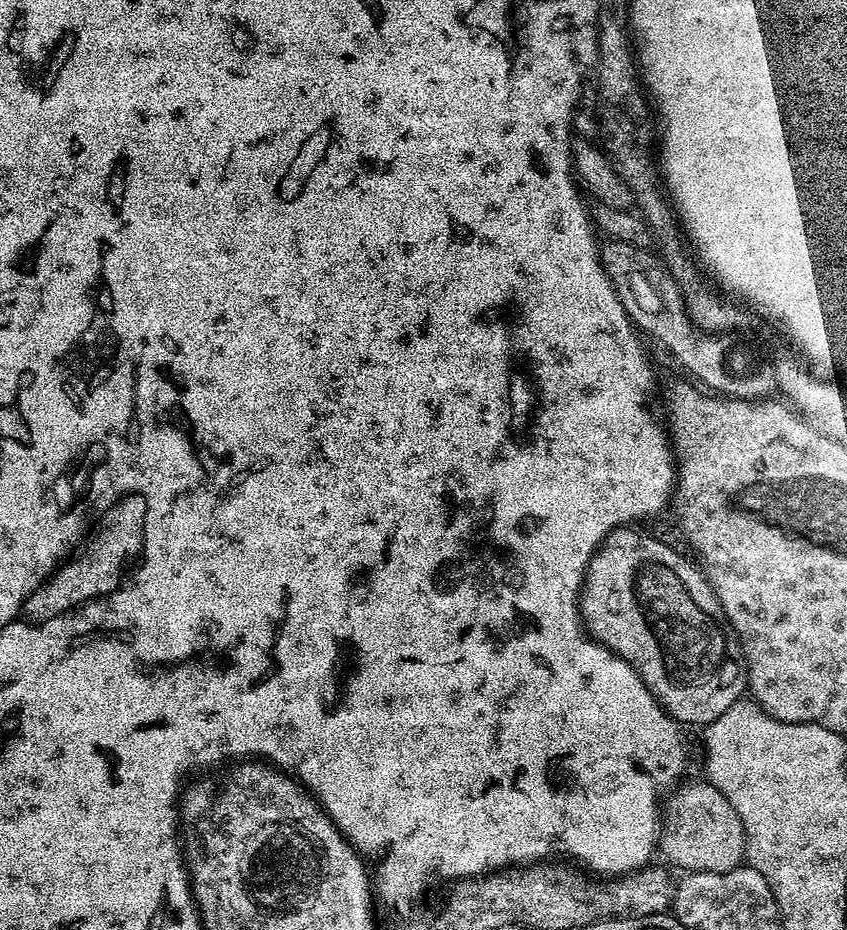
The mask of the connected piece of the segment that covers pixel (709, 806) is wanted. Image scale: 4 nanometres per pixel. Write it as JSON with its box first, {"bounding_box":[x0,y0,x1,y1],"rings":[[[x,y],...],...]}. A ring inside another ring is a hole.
{"bounding_box":[662,778,748,873],"rings":[[[701,778],[693,784],[681,783],[676,793],[668,800],[668,809],[663,809],[662,820],[668,823],[668,829],[662,832],[662,848],[669,865],[677,864],[684,868],[685,873],[699,872],[729,872],[741,867],[746,860],[748,839],[744,837],[742,818],[730,806],[727,798],[718,791],[707,779]],[[692,804],[700,804],[695,808]],[[704,812],[712,812],[712,860],[704,864]]]}

